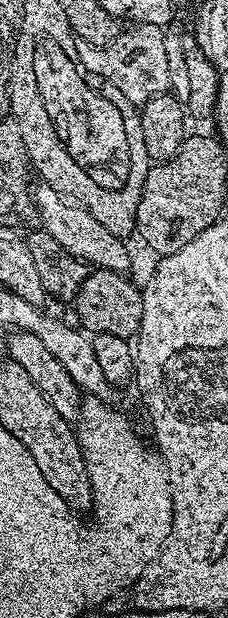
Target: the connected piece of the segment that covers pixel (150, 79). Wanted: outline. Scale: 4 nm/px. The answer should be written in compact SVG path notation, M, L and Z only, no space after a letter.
M133 24L122 29L118 38L106 46L89 46L87 40L76 39L79 60L91 72L103 76L131 104L138 108L147 100L166 93L169 90L169 73L167 72L167 44L165 30L155 24Z

